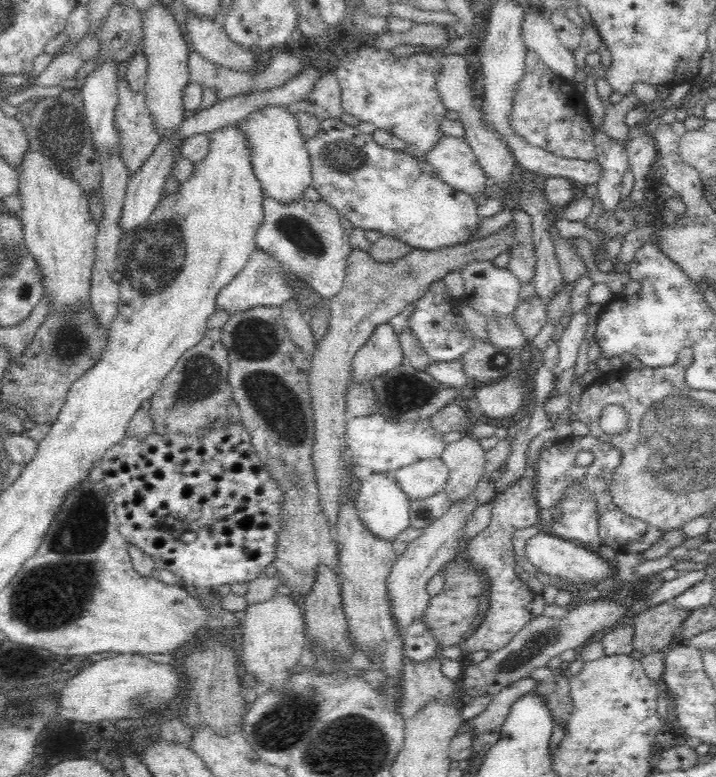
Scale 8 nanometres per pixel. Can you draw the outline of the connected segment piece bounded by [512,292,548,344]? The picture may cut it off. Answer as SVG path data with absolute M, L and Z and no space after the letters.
M535 292L527 301L520 299L512 315L525 337L525 343L531 344L547 322L548 313L540 295Z

